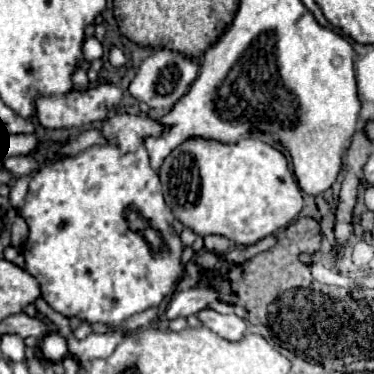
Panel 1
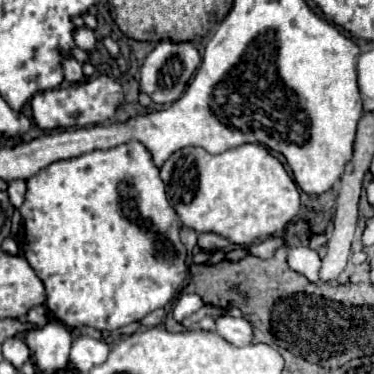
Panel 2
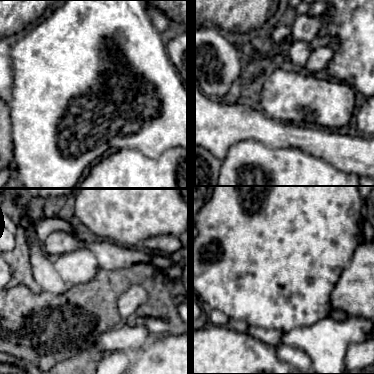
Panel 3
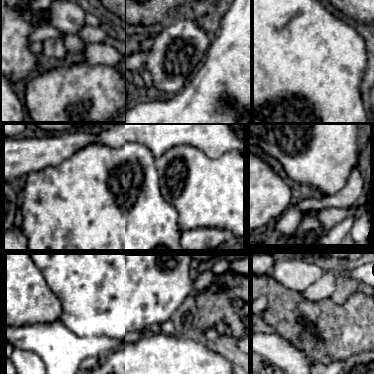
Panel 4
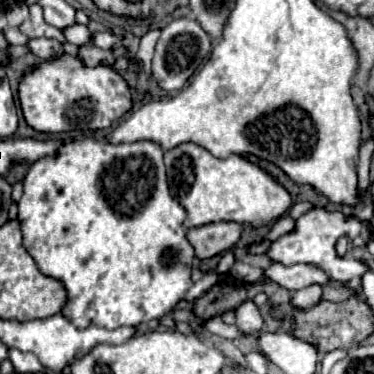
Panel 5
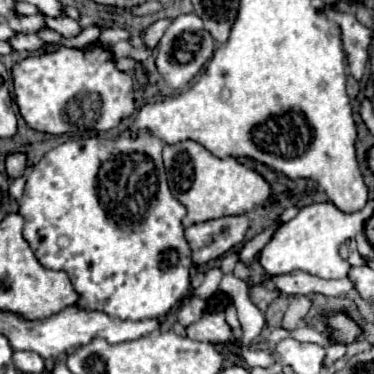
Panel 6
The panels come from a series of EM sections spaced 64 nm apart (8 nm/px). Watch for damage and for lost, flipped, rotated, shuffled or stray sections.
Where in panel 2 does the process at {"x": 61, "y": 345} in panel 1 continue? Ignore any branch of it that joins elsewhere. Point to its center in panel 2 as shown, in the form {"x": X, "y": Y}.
{"x": 50, "y": 347}

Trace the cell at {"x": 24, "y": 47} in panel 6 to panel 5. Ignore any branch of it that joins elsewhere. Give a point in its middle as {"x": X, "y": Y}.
{"x": 48, "y": 49}

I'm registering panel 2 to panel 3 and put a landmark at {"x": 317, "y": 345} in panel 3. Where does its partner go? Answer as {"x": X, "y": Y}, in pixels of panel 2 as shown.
{"x": 62, "y": 346}

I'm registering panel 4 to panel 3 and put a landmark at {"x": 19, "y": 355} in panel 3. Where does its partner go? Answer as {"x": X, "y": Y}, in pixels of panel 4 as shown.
{"x": 357, "y": 356}

